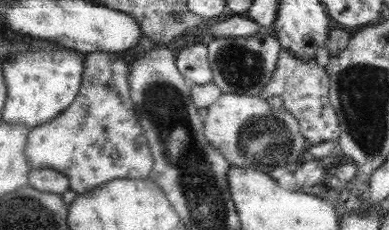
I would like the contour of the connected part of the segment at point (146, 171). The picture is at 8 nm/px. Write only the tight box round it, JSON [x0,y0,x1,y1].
[28,51,154,195]

